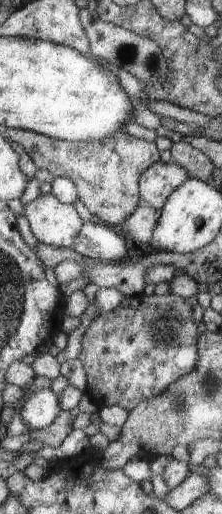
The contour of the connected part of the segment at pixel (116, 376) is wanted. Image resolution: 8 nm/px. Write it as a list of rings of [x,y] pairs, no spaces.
[[[143,293],[125,296],[115,309],[98,315],[82,337],[82,350],[78,356],[86,371],[87,393],[92,401],[100,407],[121,406],[129,411],[142,401],[164,392],[181,376],[191,373],[200,361],[197,325],[204,313],[196,296],[184,298],[173,293],[160,296]]]

